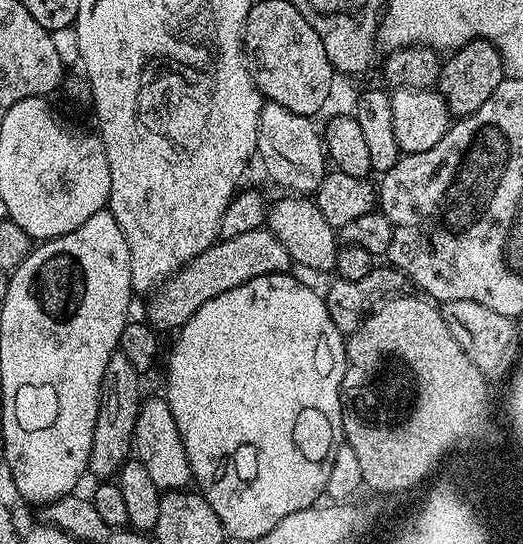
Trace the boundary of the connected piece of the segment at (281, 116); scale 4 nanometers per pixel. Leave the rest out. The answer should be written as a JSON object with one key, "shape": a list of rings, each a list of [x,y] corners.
{"shape":[[[273,101],[261,104],[256,140],[258,161],[260,157],[265,171],[284,191],[296,195],[312,195],[322,183],[326,172],[326,152],[321,130],[316,130],[316,123],[313,118],[294,115],[294,111],[286,111],[286,107]]]}

